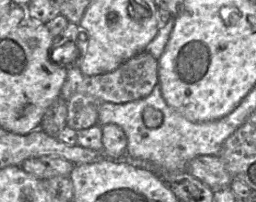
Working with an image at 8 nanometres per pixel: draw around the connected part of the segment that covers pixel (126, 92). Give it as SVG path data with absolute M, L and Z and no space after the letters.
M146 50L124 61L114 71L84 76L75 92L66 102L67 126L78 131L98 122L98 108L103 102L126 103L147 97L159 82L158 60Z

